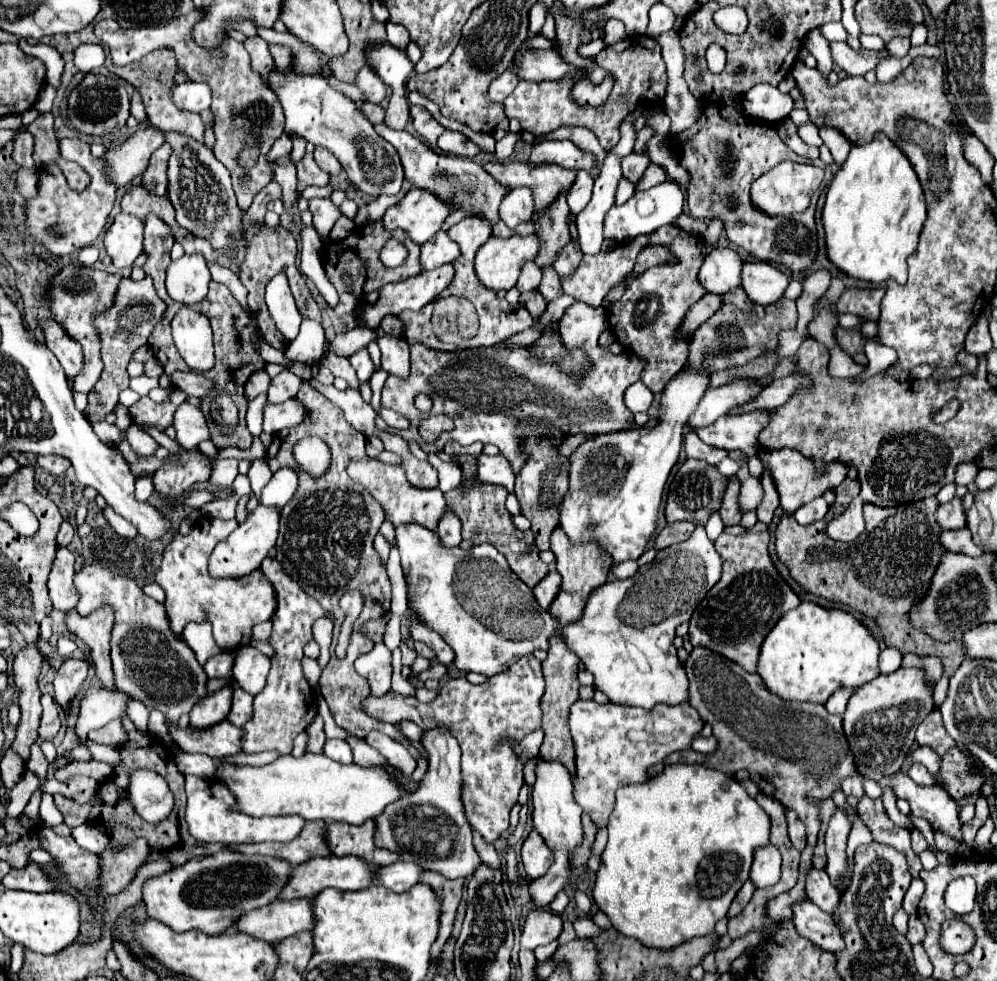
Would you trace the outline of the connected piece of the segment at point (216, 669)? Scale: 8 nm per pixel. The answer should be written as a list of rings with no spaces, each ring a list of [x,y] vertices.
[[[225,651],[225,653],[211,657],[203,665],[203,669],[209,677],[227,677],[233,671],[233,663],[235,663],[235,651]]]

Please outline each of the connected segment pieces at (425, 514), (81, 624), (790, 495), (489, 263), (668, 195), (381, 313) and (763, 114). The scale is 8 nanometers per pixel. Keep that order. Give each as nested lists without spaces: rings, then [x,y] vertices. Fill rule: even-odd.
[[[365,457],[359,461],[351,461],[347,467],[347,473],[353,481],[359,481],[383,507],[385,515],[393,521],[393,525],[403,525],[403,523],[417,523],[425,529],[437,531],[439,519],[445,515],[447,505],[441,489],[413,489],[407,485],[405,473],[401,465],[383,465],[377,459]]]
[[[109,607],[97,609],[95,613],[87,617],[79,617],[79,613],[73,609],[67,615],[67,625],[73,635],[81,637],[87,647],[91,649],[91,659],[93,667],[97,673],[97,679],[101,687],[105,689],[115,689],[115,677],[111,669],[111,659],[109,659],[109,633],[113,625],[113,613]]]
[[[759,449],[759,457],[761,457],[763,467],[771,471],[771,477],[773,477],[773,483],[775,483],[775,489],[779,493],[781,507],[783,507],[785,513],[795,513],[801,505],[813,501],[815,497],[821,497],[827,489],[837,487],[847,477],[847,467],[845,465],[837,465],[837,463],[827,465],[825,475],[817,477],[813,463],[807,461],[807,457],[803,457],[801,453],[795,453],[793,449],[779,449],[779,451]]]
[[[537,233],[521,237],[511,235],[507,239],[489,237],[487,243],[475,255],[475,273],[479,281],[489,289],[511,289],[515,287],[521,267],[539,255]]]
[[[671,179],[651,187],[647,191],[637,191],[627,203],[609,209],[609,213],[605,215],[605,223],[603,223],[603,239],[627,241],[641,233],[645,235],[663,225],[671,225],[683,213],[683,201],[685,201],[685,197],[683,197],[681,187]]]
[[[443,265],[443,267],[437,267],[437,269],[431,269],[431,271],[421,271],[419,275],[415,277],[409,277],[409,279],[403,279],[403,281],[397,281],[397,283],[387,283],[383,285],[379,291],[373,291],[365,297],[365,313],[363,313],[363,319],[365,319],[365,325],[369,329],[377,329],[379,321],[389,315],[389,313],[401,313],[405,309],[411,309],[411,311],[419,311],[421,307],[425,307],[427,303],[431,303],[443,289],[447,289],[451,285],[455,277],[455,269],[453,265]]]
[[[759,83],[743,95],[743,109],[747,115],[763,121],[781,121],[789,115],[795,101],[791,95],[781,93],[777,87]]]

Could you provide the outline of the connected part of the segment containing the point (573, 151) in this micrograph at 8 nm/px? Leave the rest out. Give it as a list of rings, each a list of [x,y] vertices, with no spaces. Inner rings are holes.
[[[543,141],[533,147],[529,155],[529,165],[559,165],[567,169],[585,169],[591,177],[597,177],[599,171],[595,169],[595,159],[589,153],[577,149],[571,141]]]

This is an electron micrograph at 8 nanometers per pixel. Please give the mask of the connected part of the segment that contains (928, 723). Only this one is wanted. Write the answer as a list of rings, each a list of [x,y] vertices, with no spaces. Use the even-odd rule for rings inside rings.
[[[935,709],[917,729],[915,733],[915,743],[919,747],[931,747],[939,757],[943,757],[949,749],[953,749],[955,741],[951,741],[951,737],[947,737],[947,731],[943,729],[943,721],[941,721],[941,713]]]

